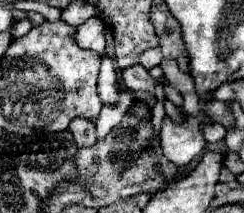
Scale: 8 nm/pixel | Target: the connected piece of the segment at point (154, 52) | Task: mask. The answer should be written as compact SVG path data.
M152 47L152 49L148 49L148 51L144 51L144 53L140 55L140 65L146 67L146 69L160 65L160 61L162 61L162 51L160 51L160 47Z

